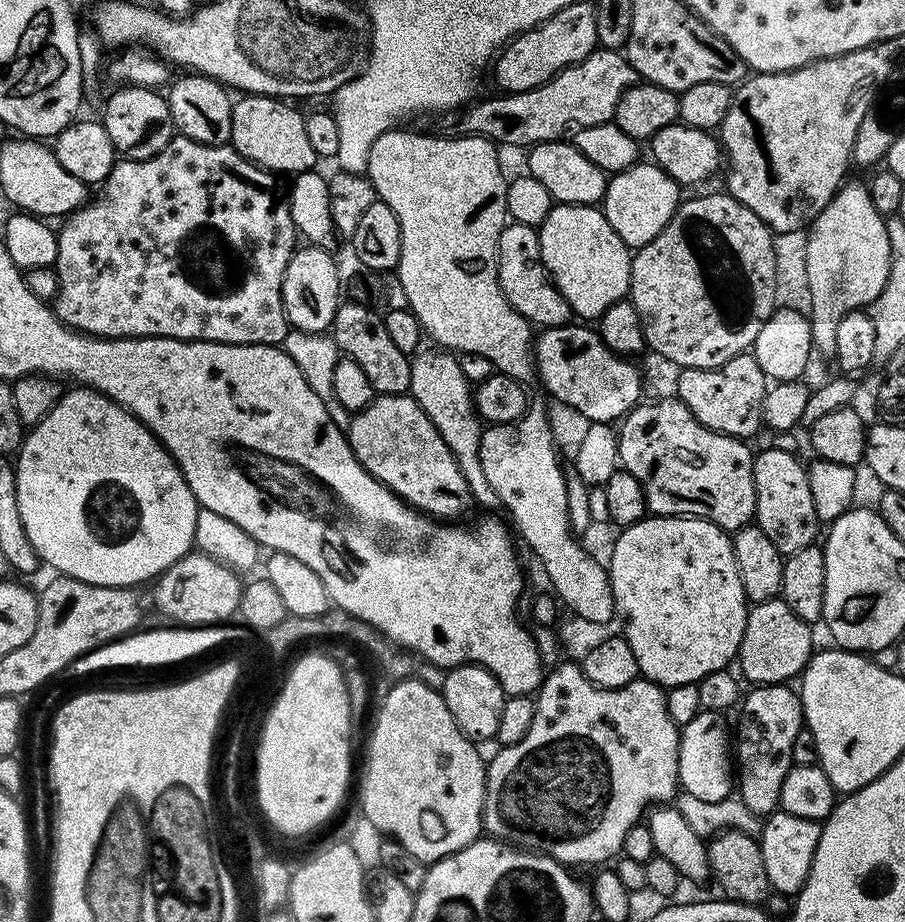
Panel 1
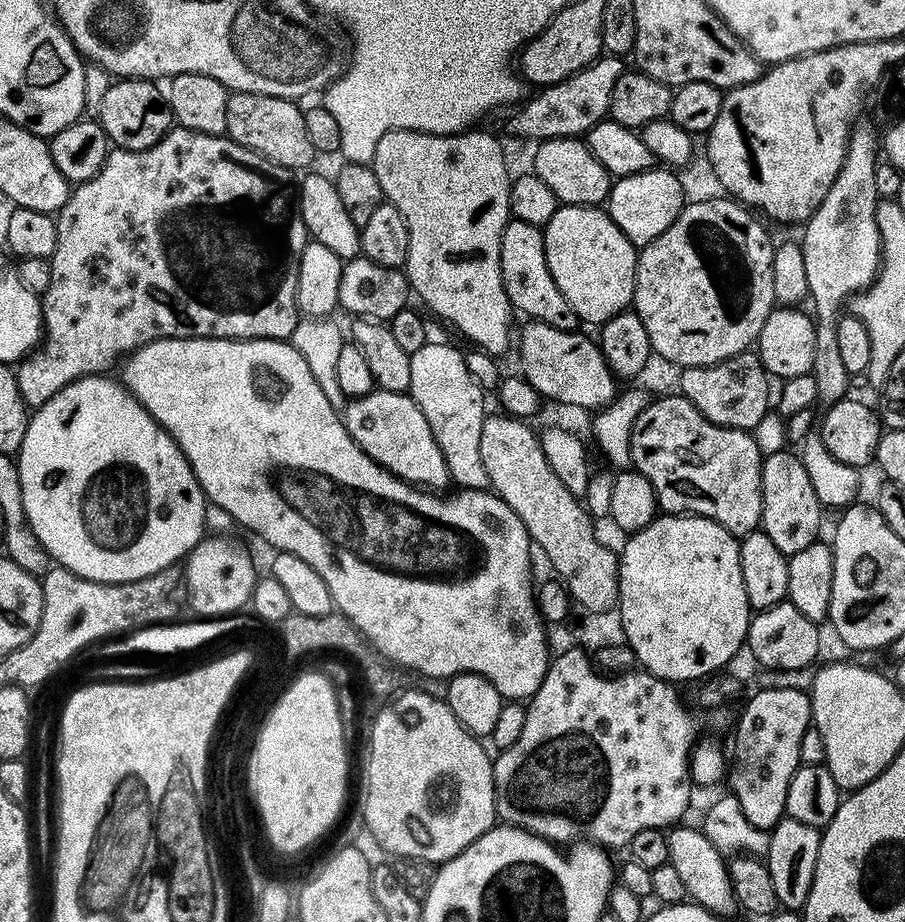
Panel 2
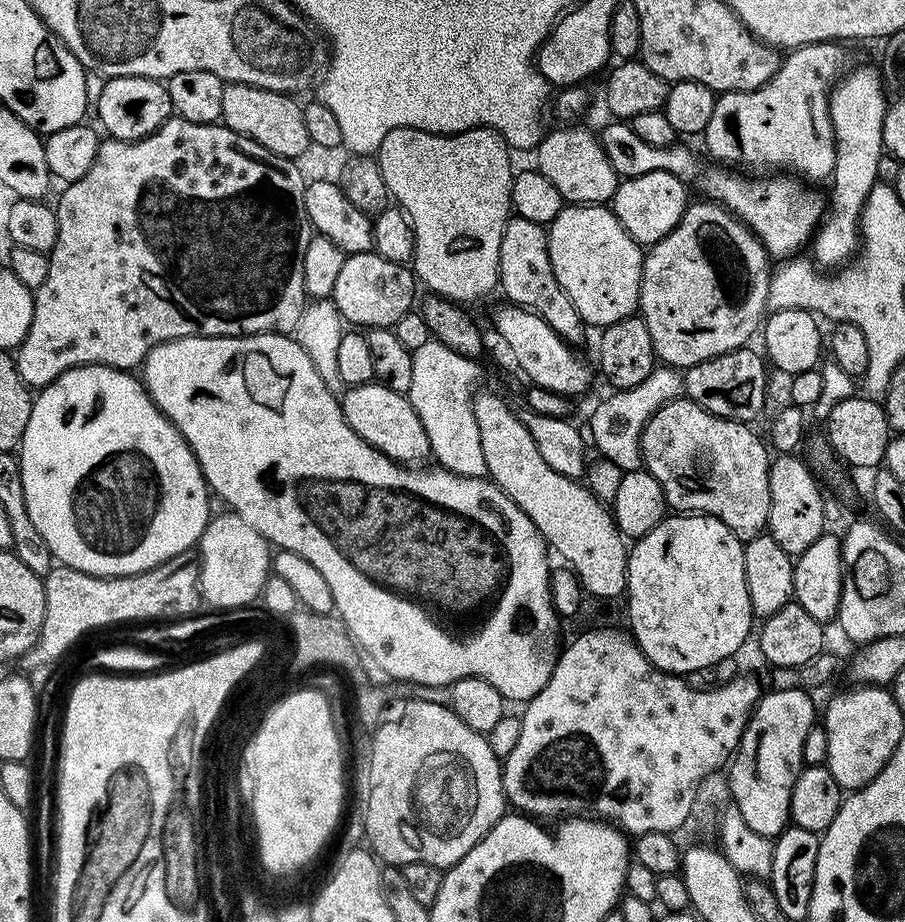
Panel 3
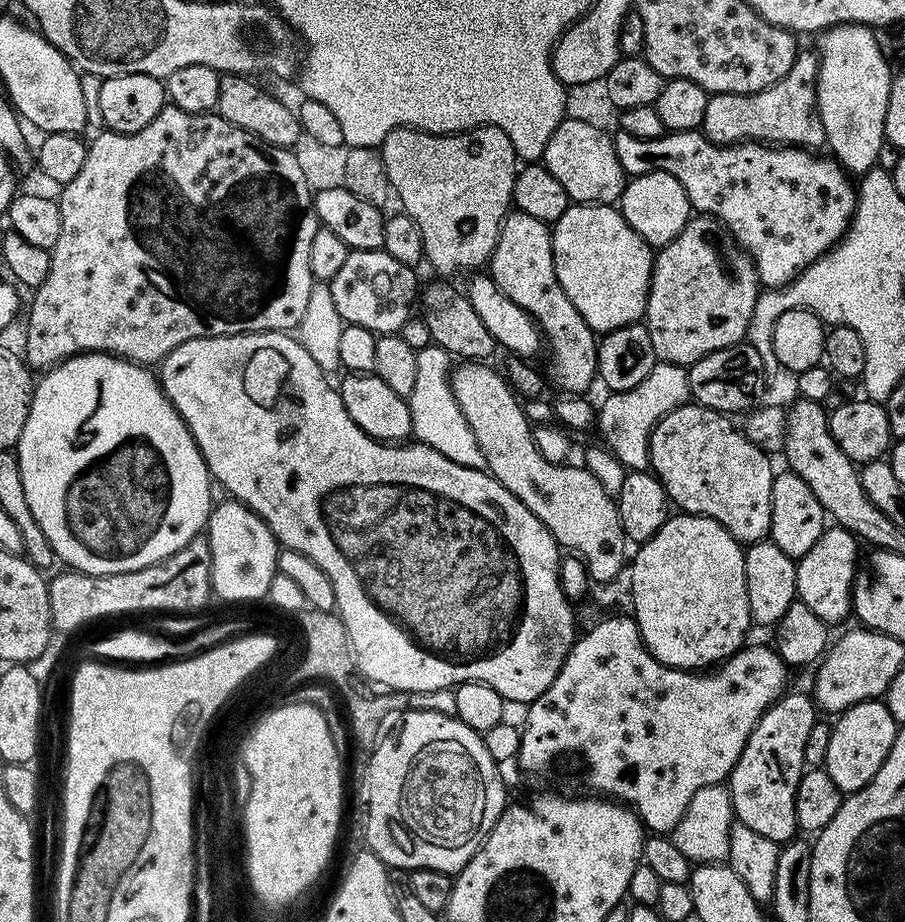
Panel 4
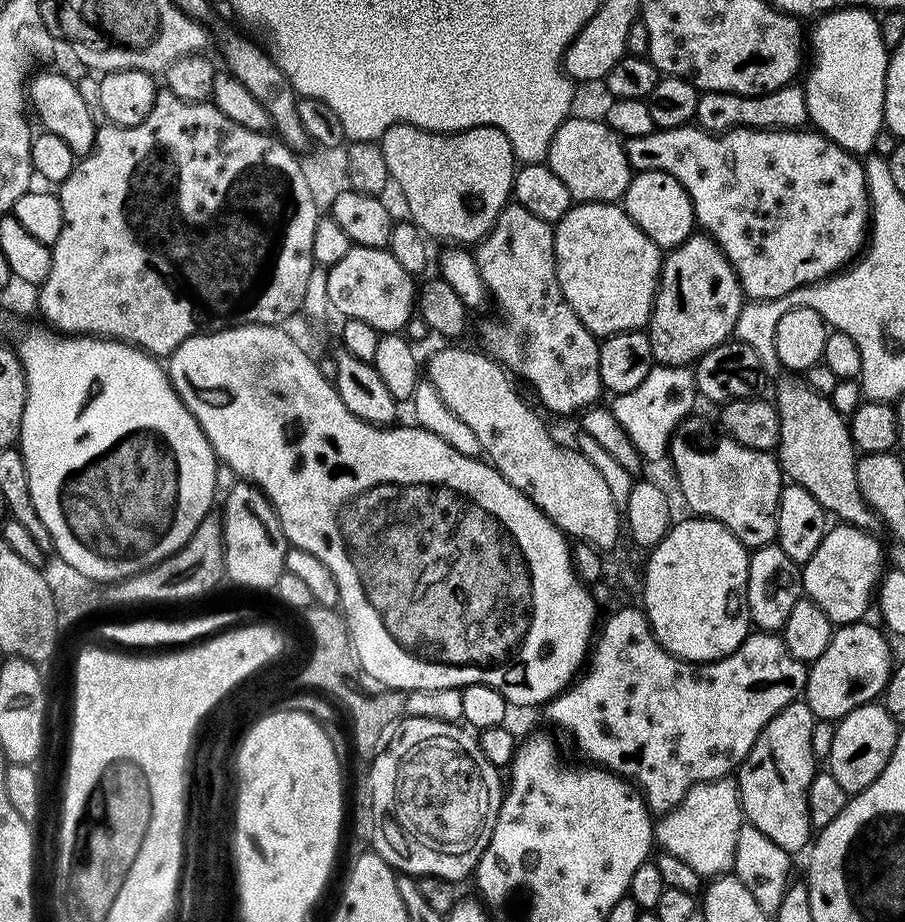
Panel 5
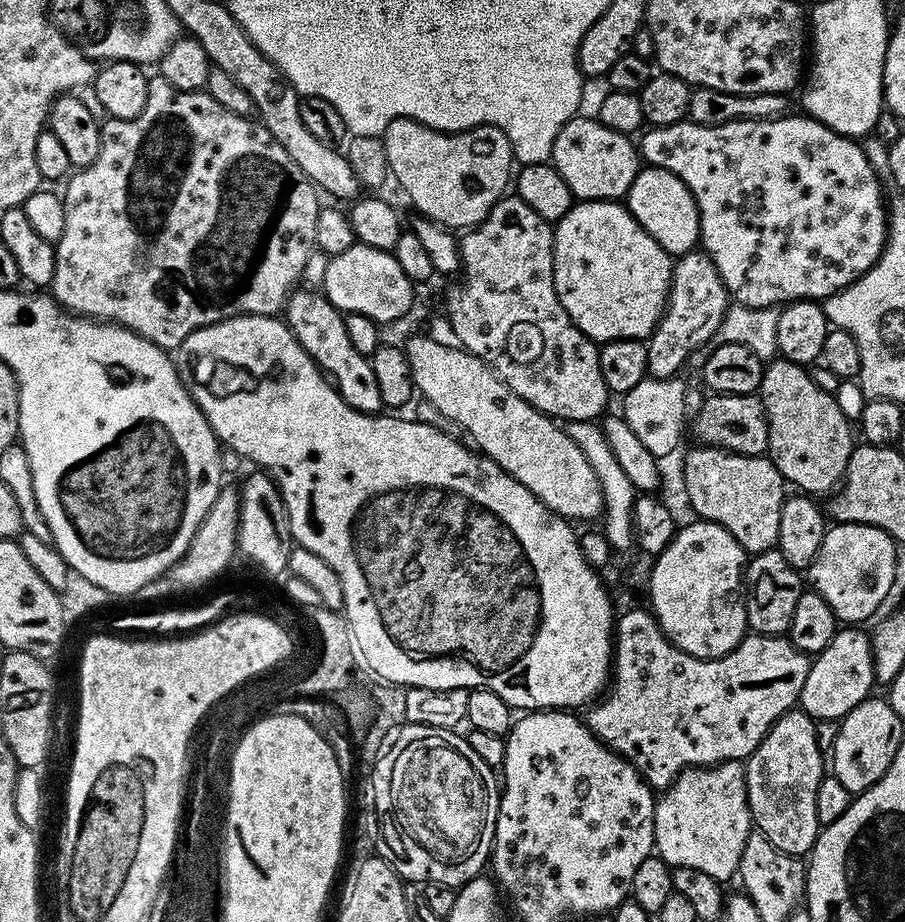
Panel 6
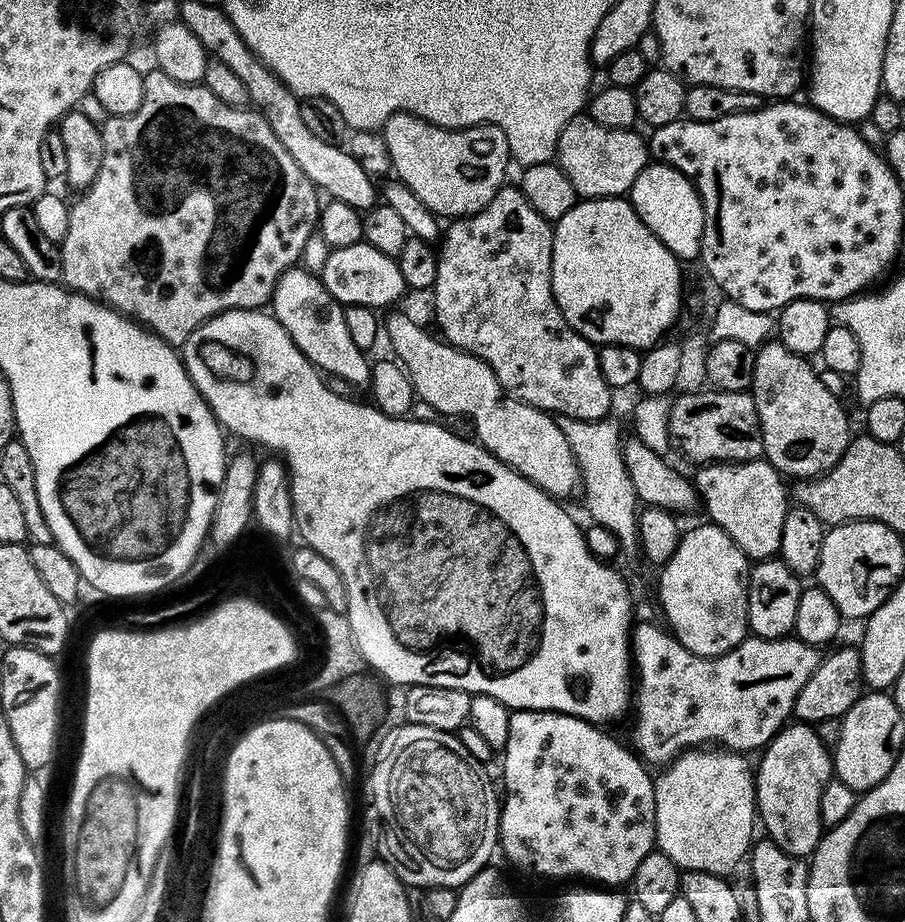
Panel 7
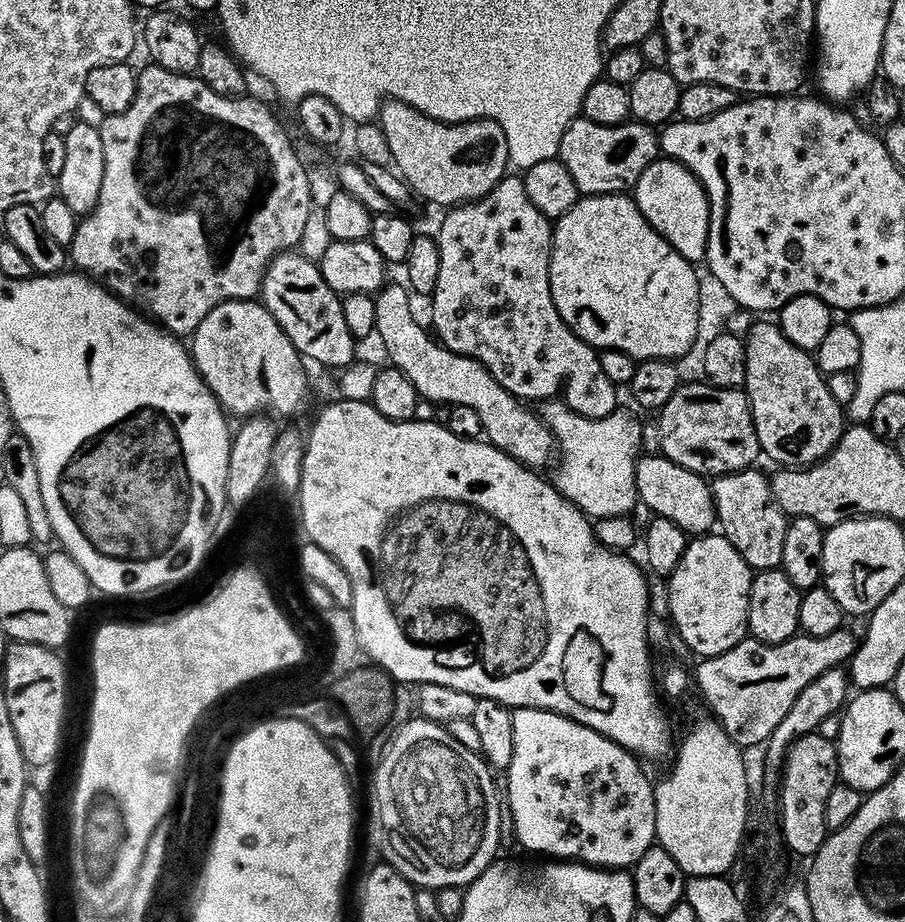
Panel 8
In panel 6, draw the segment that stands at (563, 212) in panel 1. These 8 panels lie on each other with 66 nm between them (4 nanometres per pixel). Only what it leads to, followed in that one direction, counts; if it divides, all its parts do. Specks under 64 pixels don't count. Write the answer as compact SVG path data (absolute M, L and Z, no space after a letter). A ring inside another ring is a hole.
M576 202L563 218L555 221L554 290L574 326L594 341L647 341L668 306L673 263L673 257L642 230L623 203Z

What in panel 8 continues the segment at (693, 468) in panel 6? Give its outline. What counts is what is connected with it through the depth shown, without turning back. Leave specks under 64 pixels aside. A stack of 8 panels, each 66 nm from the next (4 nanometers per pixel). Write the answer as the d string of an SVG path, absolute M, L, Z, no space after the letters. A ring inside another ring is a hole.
M755 467L741 472L728 472L711 481L712 501L716 507L718 528L742 554L749 568L778 568L782 562L782 545L786 539L789 517L778 506L772 493L772 481L756 472Z

